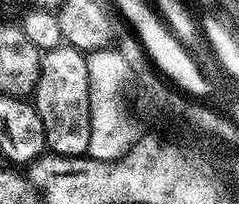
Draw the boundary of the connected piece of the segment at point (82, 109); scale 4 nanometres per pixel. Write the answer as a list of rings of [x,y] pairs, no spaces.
[[[64,43],[41,55],[39,83],[31,100],[43,119],[46,150],[59,157],[84,157],[89,152],[95,102],[89,98],[85,58],[84,52]]]

